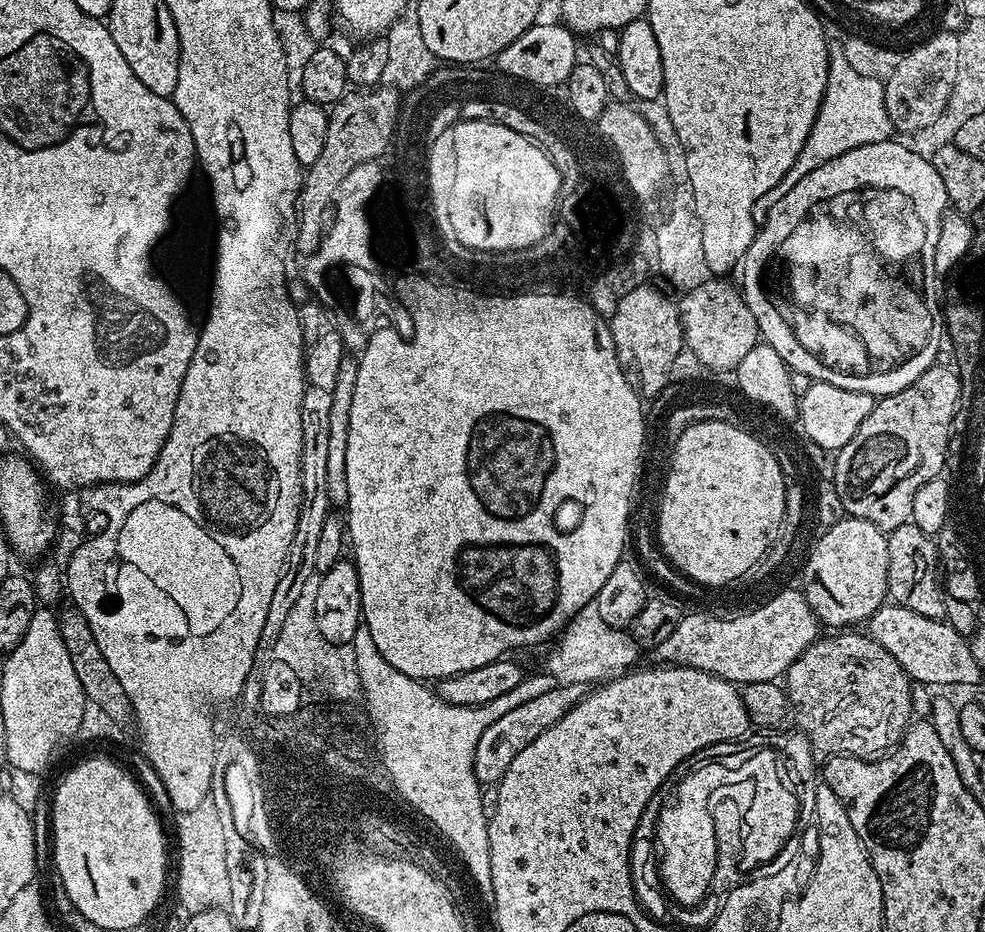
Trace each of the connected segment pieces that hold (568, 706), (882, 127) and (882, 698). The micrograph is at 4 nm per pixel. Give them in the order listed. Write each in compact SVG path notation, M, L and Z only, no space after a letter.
M557 684L555 688L546 690L546 694L542 694L539 698L533 698L531 702L522 702L522 706L517 706L515 710L502 714L502 718L498 718L498 722L492 723L491 726L486 726L486 731L482 733L482 738L478 738L478 750L474 750L474 770L481 786L488 786L488 784L492 784L491 786L499 785L500 780L510 766L510 762L514 758L518 758L518 754L522 750L526 750L526 746L530 746L530 742L534 742L534 738L538 738L538 734L542 734L547 728L554 726L554 722L558 722L565 716L579 700L584 699L585 695L585 685Z
M828 45L828 77L826 78L826 90L820 103L820 109L816 115L814 126L806 138L806 146L802 146L802 154L786 170L786 174L762 198L758 198L756 212L763 214L769 212L810 170L818 170L818 166L826 166L834 158L846 154L846 150L854 150L858 146L870 146L874 142L891 140L894 136L894 129L890 122L890 114L886 112L886 102L884 101L884 80L875 80L864 74L858 74L853 66L850 66L849 59L843 53L842 46Z
M840 630L834 636L821 635L812 643L806 650L802 650L802 654L797 658L790 667L788 667L786 675L783 677L782 684L788 693L788 702L791 711L796 712L796 720L800 723L800 728L805 732L807 739L810 741L811 747L817 753L824 752L828 756L859 756L861 758L872 758L877 754L883 753L889 747L888 735L892 732L892 719L896 716L897 729L903 730L908 727L913 719L914 713L912 710L912 699L908 693L910 681L908 675L902 670L899 662L891 656L888 651L882 646L878 646L878 642L874 642L871 636L860 630Z

